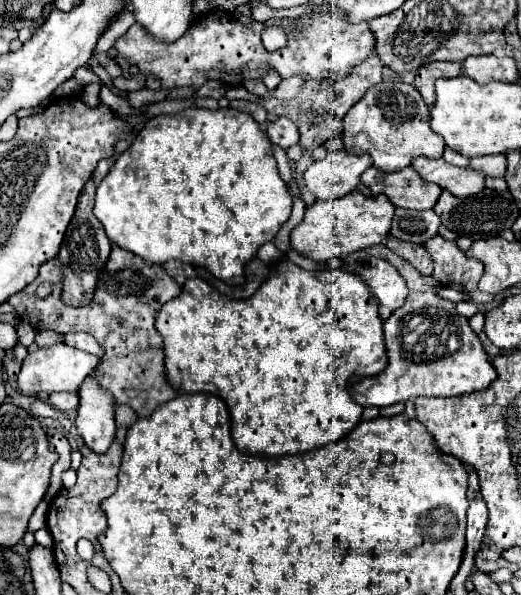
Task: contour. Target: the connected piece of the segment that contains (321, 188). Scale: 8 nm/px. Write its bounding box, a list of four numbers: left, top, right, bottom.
[303,151,373,199]

